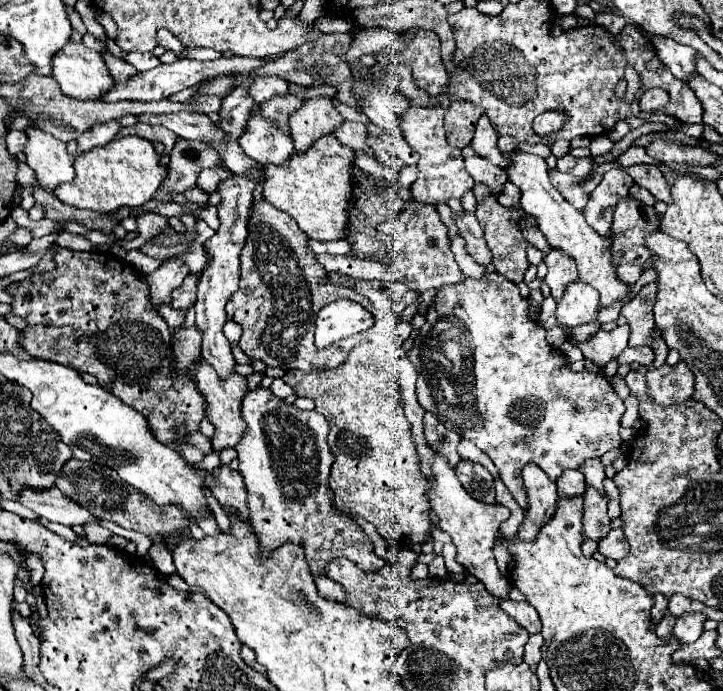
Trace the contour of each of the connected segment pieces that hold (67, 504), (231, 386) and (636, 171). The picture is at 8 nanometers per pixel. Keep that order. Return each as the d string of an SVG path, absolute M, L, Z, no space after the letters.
M29 488L21 490L19 502L37 512L41 518L63 526L85 526L89 522L97 522L89 510L65 496L59 488L51 488L49 492L31 492Z
M199 362L197 368L195 368L195 384L197 384L199 392L203 394L203 398L207 400L209 420L217 428L215 436L213 436L213 450L219 454L225 448L235 448L237 442L243 438L243 434L247 430L247 424L241 416L241 402L243 402L243 398L249 390L247 380L237 372L233 372L227 380L219 380L217 372L213 372L213 368L207 362Z
M635 164L635 166L627 166L625 172L635 180L635 184L647 188L657 200L663 200L665 204L671 204L671 186L657 166Z

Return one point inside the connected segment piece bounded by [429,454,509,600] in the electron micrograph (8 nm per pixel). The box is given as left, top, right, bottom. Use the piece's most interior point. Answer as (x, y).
(473, 526)

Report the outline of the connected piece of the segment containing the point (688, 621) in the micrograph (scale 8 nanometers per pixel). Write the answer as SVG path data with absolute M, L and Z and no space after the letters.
M685 612L683 616L677 618L673 636L677 636L677 640L681 640L683 644L693 644L705 632L705 628L703 628L705 620L707 620L707 616L701 612Z

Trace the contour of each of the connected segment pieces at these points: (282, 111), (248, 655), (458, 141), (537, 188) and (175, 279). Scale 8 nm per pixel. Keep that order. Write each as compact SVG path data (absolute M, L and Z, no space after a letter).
M287 90L287 94L273 96L265 104L261 104L261 116L271 120L273 124L277 124L277 128L281 128L285 134L289 134L289 130L291 130L289 116L291 116L291 112L299 110L303 106L303 102L305 102L305 98L299 98Z
M243 646L243 648L241 648L241 658L243 658L245 664L251 666L253 670L257 670L257 672L261 672L261 674L265 672L265 666L261 666L261 664L255 660L255 652L253 652L249 646Z
M457 100L455 104L449 106L445 114L445 130L449 136L449 144L453 148L465 148L471 144L475 124L483 112L485 112L483 108L477 108L463 100Z
M517 152L517 156L511 156L513 164L507 166L509 182L517 184L521 188L521 208L537 218L537 224L541 232L549 238L549 244L553 248L563 250L569 258L575 260L577 270L579 270L579 280L597 288L601 294L601 304L611 306L621 300L631 298L631 286L621 282L617 276L617 270L611 264L611 240L597 234L589 224L585 224L583 212L573 208L549 182L549 172L547 172L547 162L539 156Z
M167 260L155 272L149 272L145 280L151 288L151 294L149 294L151 306L171 304L171 292L177 286L181 286L187 274L189 274L189 268L179 260Z

